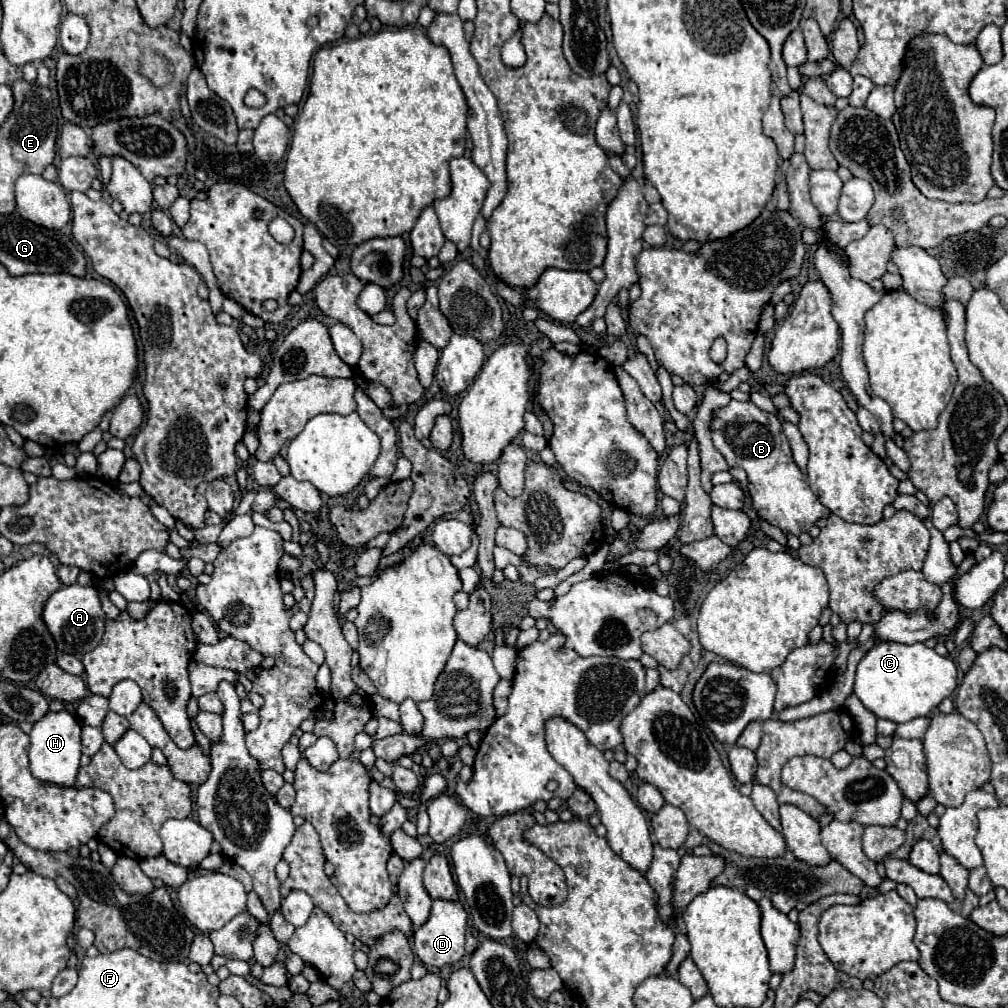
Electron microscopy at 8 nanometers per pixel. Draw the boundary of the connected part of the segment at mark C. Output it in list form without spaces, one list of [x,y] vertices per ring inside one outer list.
[[[892,641],[876,643],[858,663],[854,695],[862,705],[880,719],[906,723],[916,717],[926,717],[936,709],[958,685],[958,669],[948,659],[938,655],[924,643],[904,645]]]

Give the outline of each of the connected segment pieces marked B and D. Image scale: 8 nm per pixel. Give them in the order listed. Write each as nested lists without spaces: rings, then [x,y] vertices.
[[[730,401],[714,413],[712,421],[714,447],[724,455],[730,467],[740,467],[748,475],[748,493],[758,519],[784,531],[784,535],[800,535],[830,511],[812,493],[806,475],[792,459],[792,451],[776,415],[758,409],[754,403]]]
[[[442,899],[434,901],[428,921],[422,927],[418,927],[412,935],[414,951],[420,957],[420,961],[426,967],[444,967],[444,965],[454,965],[456,961],[460,961],[464,955],[466,921],[468,921],[468,915],[458,901],[456,903],[454,901],[442,901]]]

